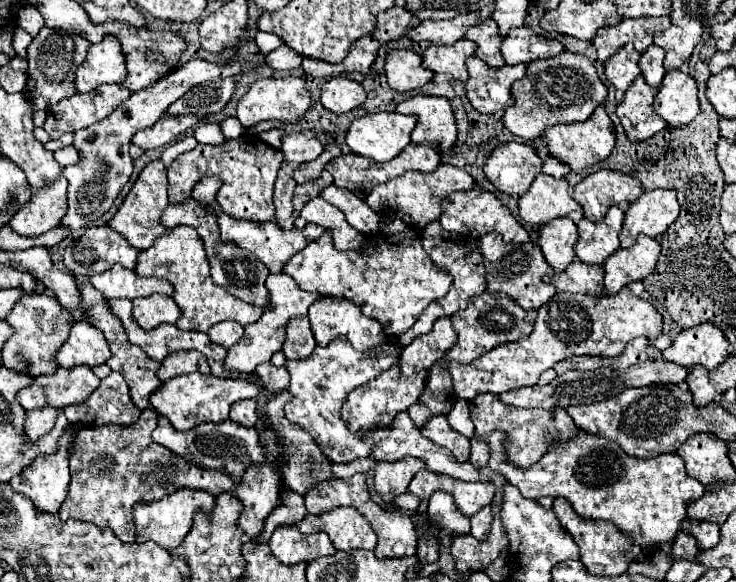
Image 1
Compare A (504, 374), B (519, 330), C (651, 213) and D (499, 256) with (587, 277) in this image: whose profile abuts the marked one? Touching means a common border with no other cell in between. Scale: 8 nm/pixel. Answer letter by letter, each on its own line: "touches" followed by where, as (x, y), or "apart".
A: touches (580, 293)
B: apart
C: apart
D: touches (551, 283)

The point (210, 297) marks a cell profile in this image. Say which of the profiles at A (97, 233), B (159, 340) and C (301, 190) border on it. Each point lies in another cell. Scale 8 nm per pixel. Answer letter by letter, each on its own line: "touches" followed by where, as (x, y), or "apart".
A: touches (136, 260)
B: touches (190, 329)
C: apart

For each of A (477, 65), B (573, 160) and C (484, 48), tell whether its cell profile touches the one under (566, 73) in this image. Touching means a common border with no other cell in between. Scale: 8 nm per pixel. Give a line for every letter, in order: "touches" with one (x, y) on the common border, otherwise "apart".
A: touches (525, 74)
B: touches (570, 123)
C: apart

